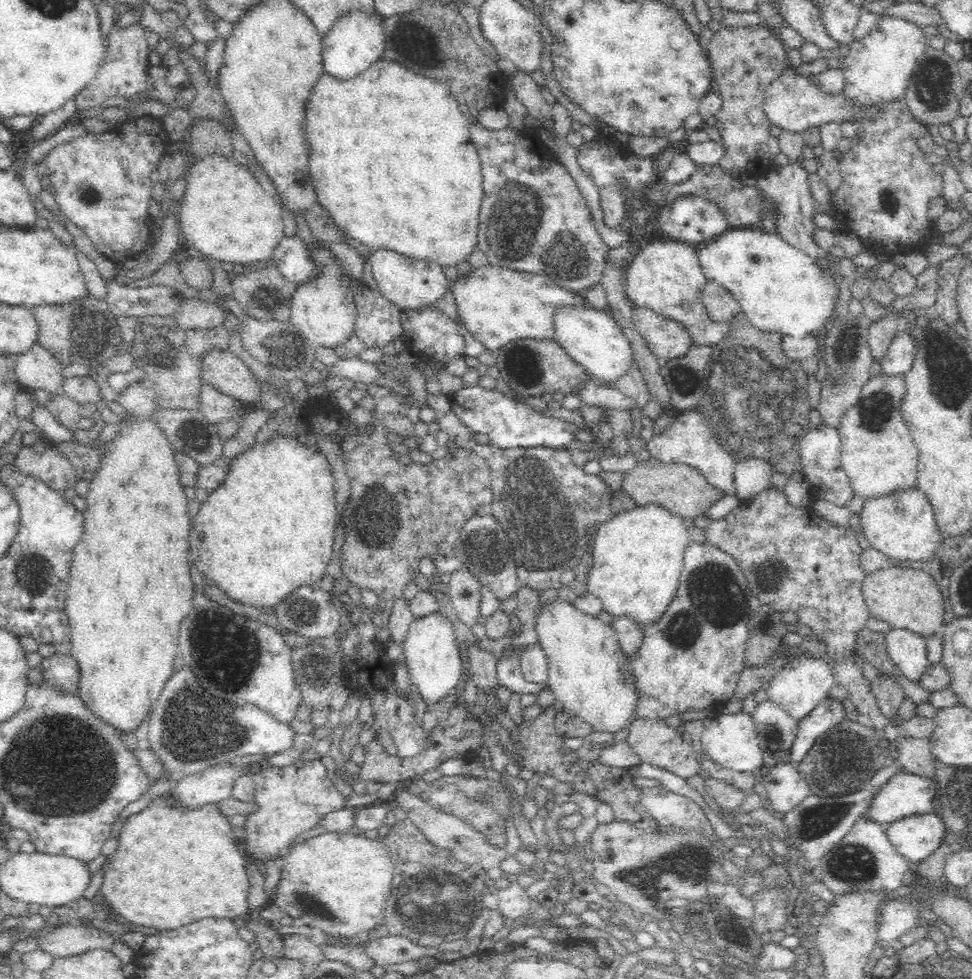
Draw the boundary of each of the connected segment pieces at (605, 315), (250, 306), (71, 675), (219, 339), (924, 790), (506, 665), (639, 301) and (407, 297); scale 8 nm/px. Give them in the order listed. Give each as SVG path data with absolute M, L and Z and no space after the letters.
M558 305L551 314L553 340L578 364L590 378L613 385L618 376L632 364L632 349L628 339L616 324L608 308L596 309L586 305Z
M275 264L263 269L253 269L239 274L231 280L236 302L248 316L257 319L289 320L289 302L297 284L286 280Z
M56 652L45 658L42 656L39 668L44 679L54 683L61 691L77 692L79 670L76 660L72 655Z
M224 324L209 329L190 330L187 332L185 340L186 351L190 355L204 355L210 350L227 351L229 347L229 334L226 332Z
M900 769L896 771L888 782L876 793L867 810L870 819L886 826L894 819L904 818L908 815L934 813L937 794L937 781L926 775L914 774L912 771Z
M517 651L508 656L501 656L496 666L496 677L499 685L521 692L528 697L549 689L547 683L526 682L520 670L520 653Z
M674 241L646 242L625 267L625 291L631 304L653 310L668 317L685 330L692 345L712 346L730 332L730 322L712 319L704 308L703 290L707 281L696 247L691 243Z
M376 249L371 250L366 261L370 264L379 291L392 304L403 310L417 309L426 304L433 305L436 300L440 300L446 294L446 290L452 283L442 272L443 266L432 259L416 259L406 257L394 250Z

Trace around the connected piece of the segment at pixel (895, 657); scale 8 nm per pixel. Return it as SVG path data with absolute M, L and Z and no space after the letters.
M891 629L882 636L892 661L896 663L899 672L918 683L928 672L928 648L926 637L916 634L908 629Z

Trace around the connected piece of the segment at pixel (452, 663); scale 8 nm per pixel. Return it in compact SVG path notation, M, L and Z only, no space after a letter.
M436 611L414 617L408 625L401 649L407 665L410 683L419 689L419 698L430 705L438 702L458 684L461 664L456 635L450 620Z

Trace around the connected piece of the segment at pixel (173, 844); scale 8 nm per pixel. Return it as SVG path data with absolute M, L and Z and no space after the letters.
M166 792L154 796L144 810L124 818L119 827L118 850L100 867L104 874L100 890L112 909L128 923L161 931L206 918L245 918L254 912L248 903L249 879L244 868L249 859L231 832L229 817L220 811L217 803L186 807Z

